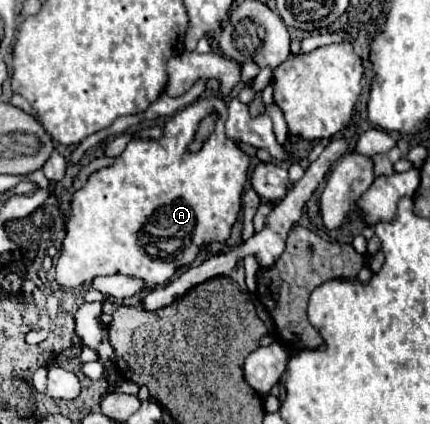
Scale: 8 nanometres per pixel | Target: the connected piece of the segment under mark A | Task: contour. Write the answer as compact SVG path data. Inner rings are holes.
M209 95L207 99L199 99L197 103L185 107L171 121L167 121L163 139L133 139L113 165L95 171L87 179L85 187L73 193L71 215L67 219L61 255L55 265L57 285L63 289L75 289L81 285L91 285L95 277L115 273L135 275L143 279L147 287L165 285L177 269L191 265L203 245L227 241L241 209L241 193L247 183L249 157L225 137L225 121L227 103L217 95ZM211 113L217 113L215 131L203 143L199 153L187 153L187 143L193 139L201 119Z

